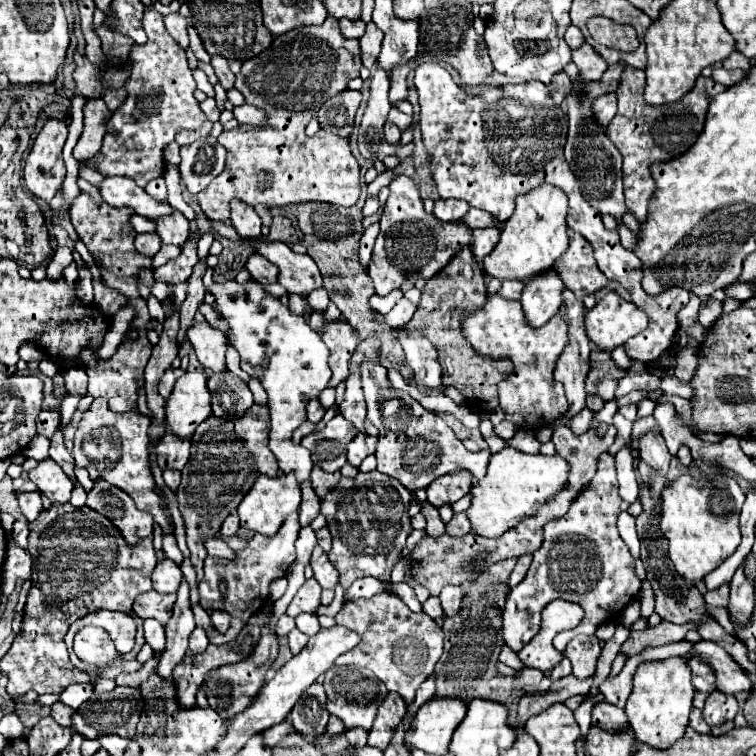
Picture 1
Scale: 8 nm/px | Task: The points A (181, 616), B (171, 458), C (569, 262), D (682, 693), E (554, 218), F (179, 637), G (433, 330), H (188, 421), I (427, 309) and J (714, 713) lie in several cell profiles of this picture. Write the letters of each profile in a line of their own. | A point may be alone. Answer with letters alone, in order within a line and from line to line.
A F
B
C
D
E
G I
H
J

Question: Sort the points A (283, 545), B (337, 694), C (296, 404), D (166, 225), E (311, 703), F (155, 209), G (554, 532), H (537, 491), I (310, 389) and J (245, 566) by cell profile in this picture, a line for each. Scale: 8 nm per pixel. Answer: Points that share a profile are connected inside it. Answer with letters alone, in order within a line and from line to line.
A J
B
C I
D
E
F
G
H

